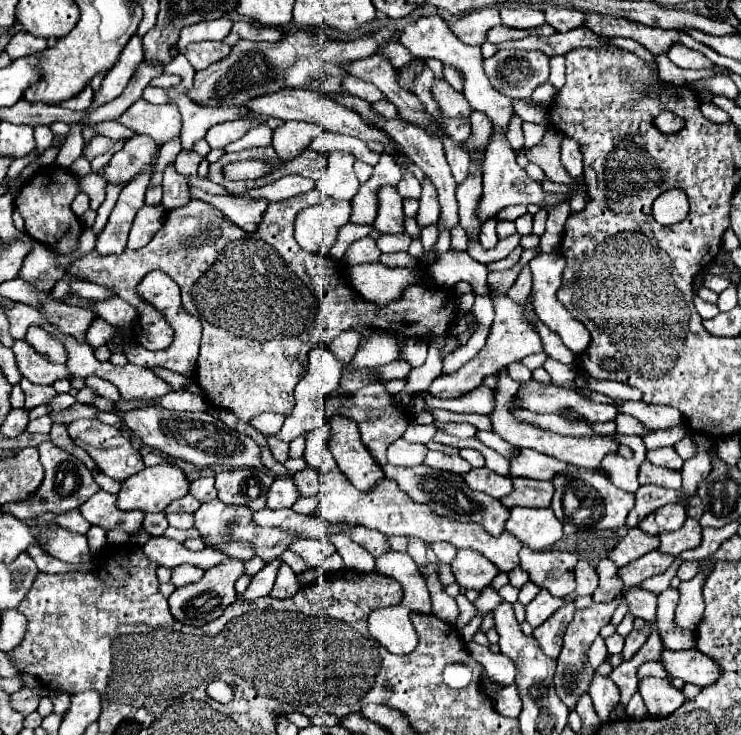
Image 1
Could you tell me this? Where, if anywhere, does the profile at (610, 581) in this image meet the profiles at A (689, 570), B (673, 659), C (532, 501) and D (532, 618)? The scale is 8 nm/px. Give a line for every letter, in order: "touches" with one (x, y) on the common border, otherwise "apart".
A: apart
B: apart
C: apart
D: apart

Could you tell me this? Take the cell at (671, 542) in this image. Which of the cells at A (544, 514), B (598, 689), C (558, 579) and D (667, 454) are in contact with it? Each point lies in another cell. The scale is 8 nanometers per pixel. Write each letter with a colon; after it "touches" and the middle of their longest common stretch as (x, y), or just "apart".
A: apart
B: apart
C: apart
D: apart

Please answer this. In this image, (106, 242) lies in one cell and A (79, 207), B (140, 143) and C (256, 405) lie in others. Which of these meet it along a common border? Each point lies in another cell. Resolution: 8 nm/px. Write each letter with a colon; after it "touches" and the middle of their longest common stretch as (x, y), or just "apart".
A: apart
B: touches (137, 175)
C: touches (108, 255)

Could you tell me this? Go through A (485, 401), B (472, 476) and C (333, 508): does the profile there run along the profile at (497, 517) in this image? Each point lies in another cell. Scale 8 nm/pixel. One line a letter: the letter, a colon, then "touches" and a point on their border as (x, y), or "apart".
A: apart
B: touches (478, 491)
C: touches (440, 514)

